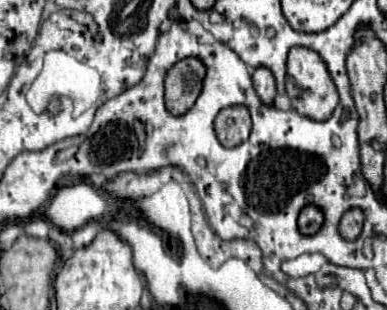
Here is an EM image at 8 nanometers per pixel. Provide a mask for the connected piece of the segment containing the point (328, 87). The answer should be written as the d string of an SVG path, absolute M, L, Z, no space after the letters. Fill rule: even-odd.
M292 47L288 53L288 73L286 73L286 93L290 95L292 107L316 121L324 121L338 105L338 91L330 77L330 71L322 57L308 47Z

